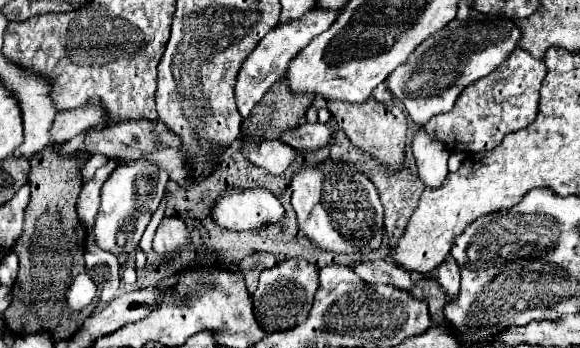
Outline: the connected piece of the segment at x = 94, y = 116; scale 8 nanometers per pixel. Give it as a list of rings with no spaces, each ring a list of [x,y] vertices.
[[[95,102],[93,106],[83,106],[83,108],[75,108],[75,110],[61,110],[57,112],[49,136],[51,136],[51,144],[63,144],[71,138],[75,138],[79,132],[89,130],[91,126],[101,128],[103,124],[103,110],[99,110],[99,102]]]

